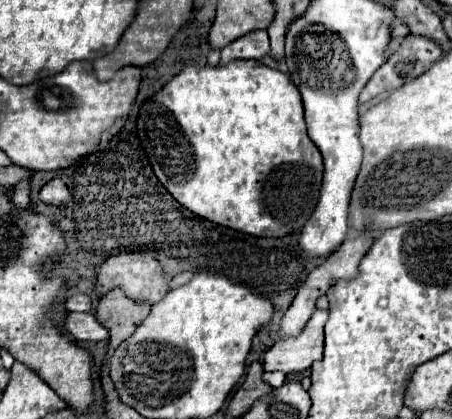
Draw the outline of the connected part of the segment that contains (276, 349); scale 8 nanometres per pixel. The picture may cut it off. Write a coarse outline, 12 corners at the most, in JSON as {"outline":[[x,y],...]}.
{"outline":[[328,311],[276,341],[264,369],[300,373],[322,359]]}

